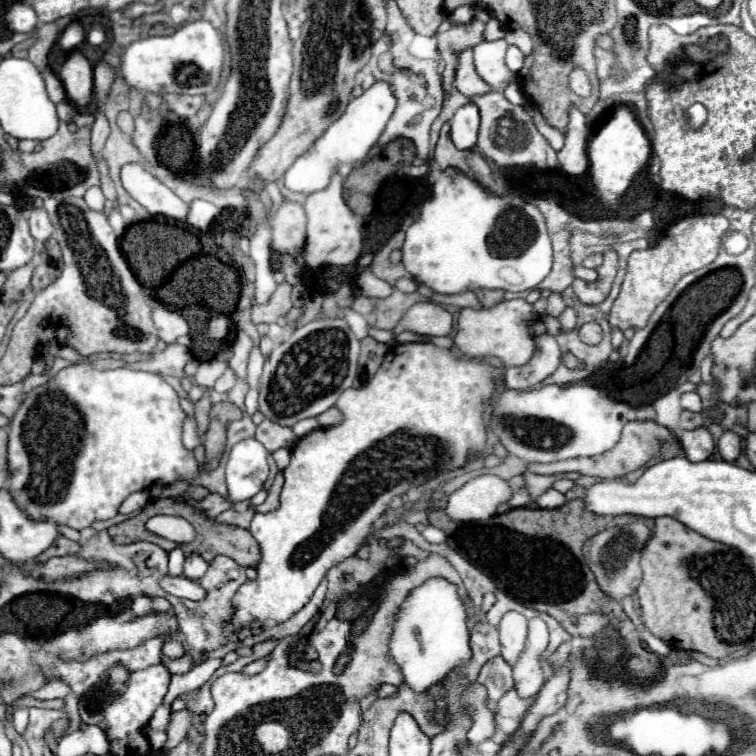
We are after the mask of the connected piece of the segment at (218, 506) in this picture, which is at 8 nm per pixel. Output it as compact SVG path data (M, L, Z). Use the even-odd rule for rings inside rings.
M211 493L211 495L207 495L201 503L197 503L197 507L199 507L201 511L205 511L209 517L215 519L221 511L231 509L231 503L229 503L225 497L221 497L221 495L217 495L217 493Z

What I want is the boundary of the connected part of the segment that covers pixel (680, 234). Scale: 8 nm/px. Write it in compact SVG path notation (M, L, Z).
M715 213L693 215L673 223L663 237L659 236L653 247L645 251L633 251L629 255L625 285L621 285L621 293L609 313L611 327L627 329L633 325L643 329L655 307L669 295L675 283L683 275L701 269L711 261L715 261Z

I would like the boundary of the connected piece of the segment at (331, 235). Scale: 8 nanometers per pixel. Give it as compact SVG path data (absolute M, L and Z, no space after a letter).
M337 171L331 175L331 181L323 191L315 191L307 195L305 213L307 213L309 225L307 225L307 245L305 245L305 251L301 253L303 265L311 269L325 267L325 265L345 267L359 259L363 249L361 225L355 213L347 207L343 199L343 177Z

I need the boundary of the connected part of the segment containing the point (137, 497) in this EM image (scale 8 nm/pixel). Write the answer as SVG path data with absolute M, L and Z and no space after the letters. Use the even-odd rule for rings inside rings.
M139 491L139 493L131 493L123 503L121 503L121 507L119 507L119 513L125 513L125 515L129 515L129 513L135 513L135 511L139 511L145 503L149 501L149 493L145 493L145 491Z

